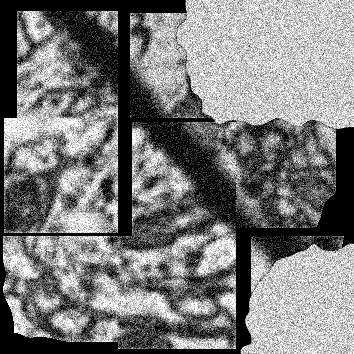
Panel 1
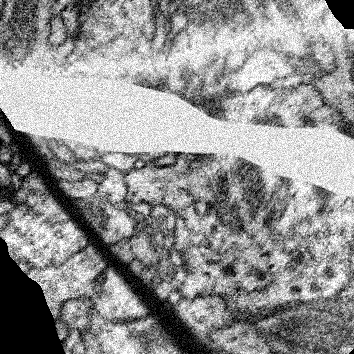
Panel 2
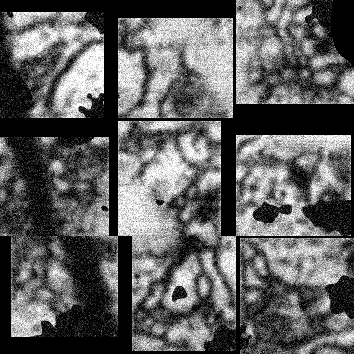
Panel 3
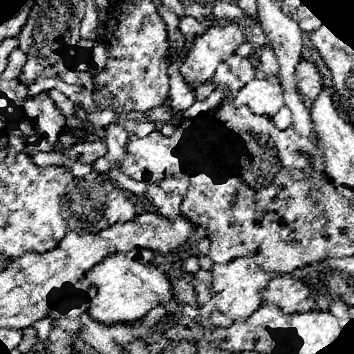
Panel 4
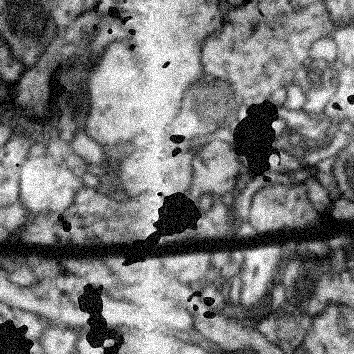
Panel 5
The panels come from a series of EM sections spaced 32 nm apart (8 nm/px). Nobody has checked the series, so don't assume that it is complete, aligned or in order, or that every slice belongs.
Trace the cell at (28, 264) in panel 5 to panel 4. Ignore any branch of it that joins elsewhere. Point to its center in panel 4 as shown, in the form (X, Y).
(254, 191)

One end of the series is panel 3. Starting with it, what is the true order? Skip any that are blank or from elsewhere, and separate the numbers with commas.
3, 2, 1, 4, 5

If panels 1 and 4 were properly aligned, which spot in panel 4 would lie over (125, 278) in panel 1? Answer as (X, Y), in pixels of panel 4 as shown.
(312, 147)

